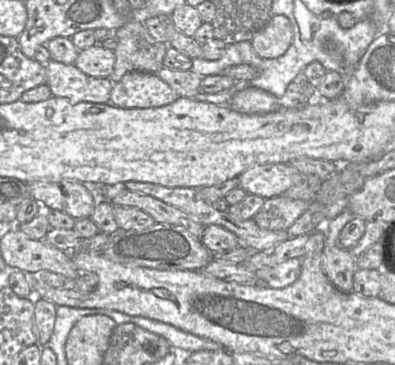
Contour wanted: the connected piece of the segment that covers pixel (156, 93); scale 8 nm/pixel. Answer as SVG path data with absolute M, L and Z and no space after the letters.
M130 72L113 83L111 104L121 108L160 107L179 95L157 73Z

